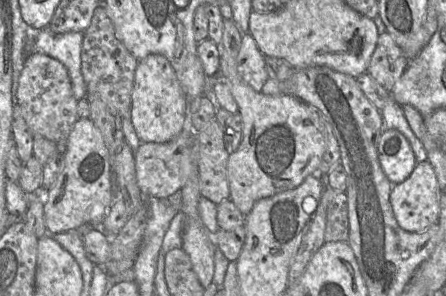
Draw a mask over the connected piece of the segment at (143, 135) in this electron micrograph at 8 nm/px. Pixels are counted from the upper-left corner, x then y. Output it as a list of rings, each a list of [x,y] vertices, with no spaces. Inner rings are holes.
[[[150,54],[139,60],[135,69],[130,117],[141,143],[167,143],[188,125],[188,99],[168,59]]]

